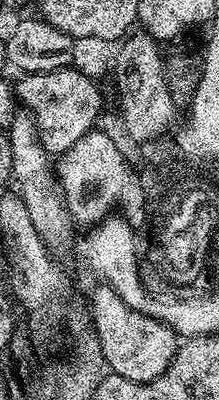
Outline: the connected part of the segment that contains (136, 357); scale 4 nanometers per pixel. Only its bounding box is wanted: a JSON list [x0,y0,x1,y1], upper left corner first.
[89,286,181,384]

